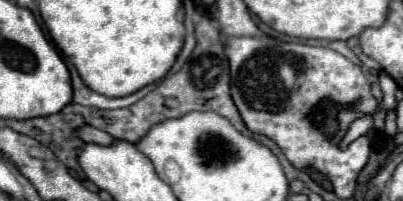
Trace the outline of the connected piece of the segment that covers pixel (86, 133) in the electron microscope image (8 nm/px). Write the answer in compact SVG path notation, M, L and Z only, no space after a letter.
M82 125L82 129L78 129L78 137L82 137L84 143L100 143L100 145L114 143L114 137L110 137L106 131L100 131L90 125Z

